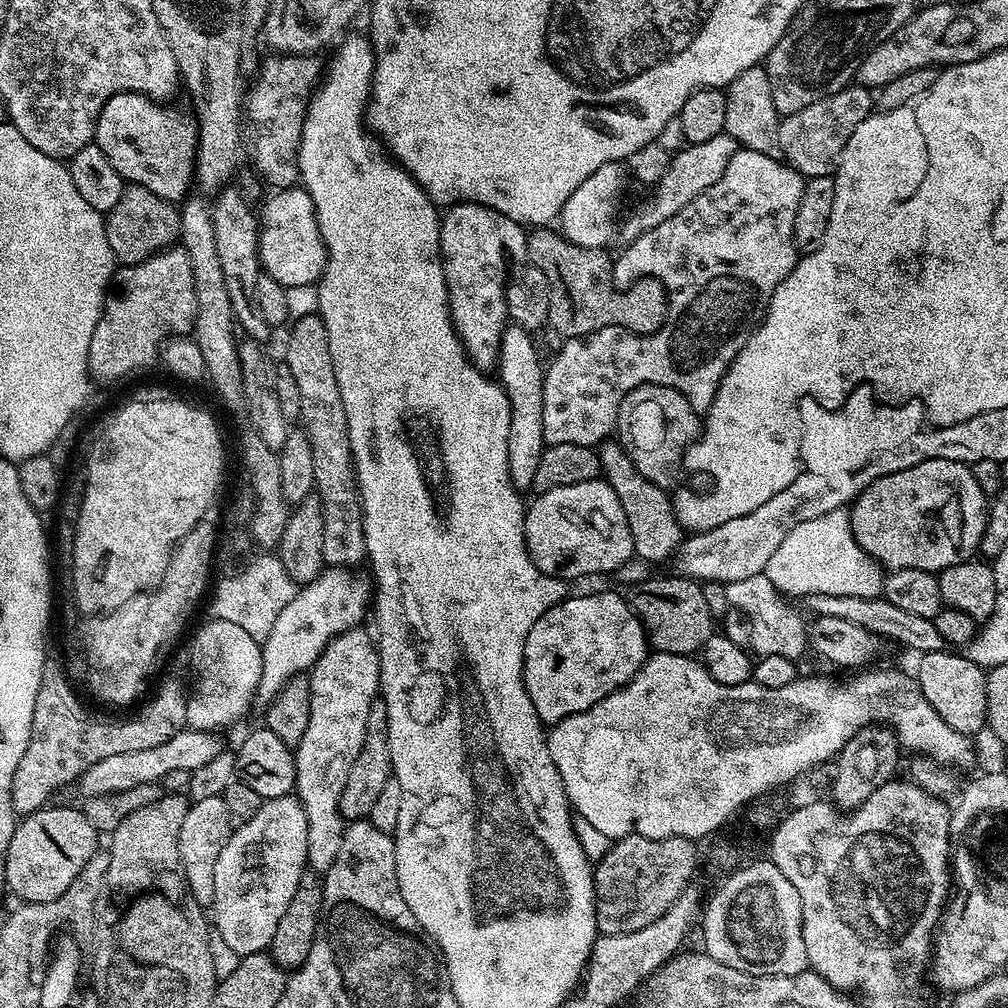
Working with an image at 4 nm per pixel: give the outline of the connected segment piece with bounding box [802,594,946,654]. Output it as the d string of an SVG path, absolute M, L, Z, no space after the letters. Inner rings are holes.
M814 594L813 596L803 597L802 604L805 604L812 611L811 615L813 617L833 616L834 618L843 618L846 622L854 622L858 626L862 626L862 630L870 630L887 641L897 640L898 643L913 648L916 654L939 652L946 644L946 641L938 634L932 620L918 618L918 614L910 614L907 610L901 610L899 606L894 606L894 602L883 598L867 600L857 596Z

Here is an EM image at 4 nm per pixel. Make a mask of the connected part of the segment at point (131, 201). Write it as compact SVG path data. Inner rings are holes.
M128 184L118 206L106 214L104 222L110 250L121 265L140 264L166 248L173 247L180 239L180 214L177 205L158 198L150 190L137 184Z

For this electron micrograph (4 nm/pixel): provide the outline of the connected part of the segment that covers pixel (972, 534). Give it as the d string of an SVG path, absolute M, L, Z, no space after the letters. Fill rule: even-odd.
M946 458L927 460L918 462L918 466L910 466L910 470L898 470L898 474L886 474L870 482L870 486L866 486L866 490L862 490L850 505L852 533L858 546L862 546L862 550L866 550L866 554L881 569L913 568L939 574L943 568L973 559L988 521L989 503L989 497L984 495L982 486L974 482L974 474L969 465L950 462Z

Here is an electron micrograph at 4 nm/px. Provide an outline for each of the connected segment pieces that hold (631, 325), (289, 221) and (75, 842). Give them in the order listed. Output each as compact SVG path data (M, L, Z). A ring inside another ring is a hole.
M540 226L527 233L527 259L546 274L550 298L549 329L553 328L564 340L574 340L606 326L648 332L657 332L662 327L668 317L668 291L661 280L646 276L623 290L617 290L612 283L613 261L610 256L608 260L603 247L576 245L559 231L552 230L551 227Z
M302 186L295 188L282 188L271 193L272 197L264 204L264 213L258 216L258 227L260 230L260 266L269 276L274 278L283 288L295 290L304 288L307 284L315 285L324 272L328 261L328 251L324 245L322 234L318 230L314 202L310 194Z
M45 806L17 823L6 850L6 874L2 878L7 891L22 898L25 904L53 902L65 894L74 878L82 874L86 862L98 851L98 834L79 807Z

